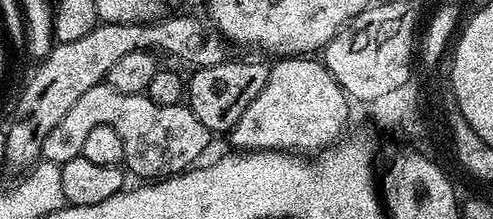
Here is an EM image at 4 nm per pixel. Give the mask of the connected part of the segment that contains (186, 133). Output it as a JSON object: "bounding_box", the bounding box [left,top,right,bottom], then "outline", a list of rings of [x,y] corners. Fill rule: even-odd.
{"bounding_box":[40,83,210,179],"outline":[[[101,83],[90,87],[90,91],[85,91],[74,103],[74,107],[70,107],[70,111],[66,111],[66,116],[54,126],[54,131],[50,131],[50,135],[46,135],[46,143],[42,143],[42,151],[40,152],[41,158],[58,166],[70,163],[70,159],[80,156],[82,142],[85,141],[86,135],[90,135],[90,130],[103,125],[114,127],[114,131],[118,131],[118,136],[122,138],[124,144],[123,164],[131,176],[133,173],[134,176],[140,177],[136,179],[174,177],[177,173],[193,168],[201,160],[199,157],[207,151],[208,140],[210,140],[208,129],[202,127],[202,123],[198,123],[198,115],[194,115],[187,104],[181,103],[162,107],[145,94],[114,91],[114,87]]]}

